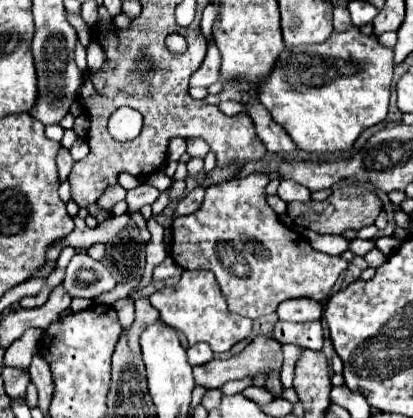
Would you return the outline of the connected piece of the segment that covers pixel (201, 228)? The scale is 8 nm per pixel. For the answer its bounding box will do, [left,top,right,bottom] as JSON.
[172,173,348,319]

